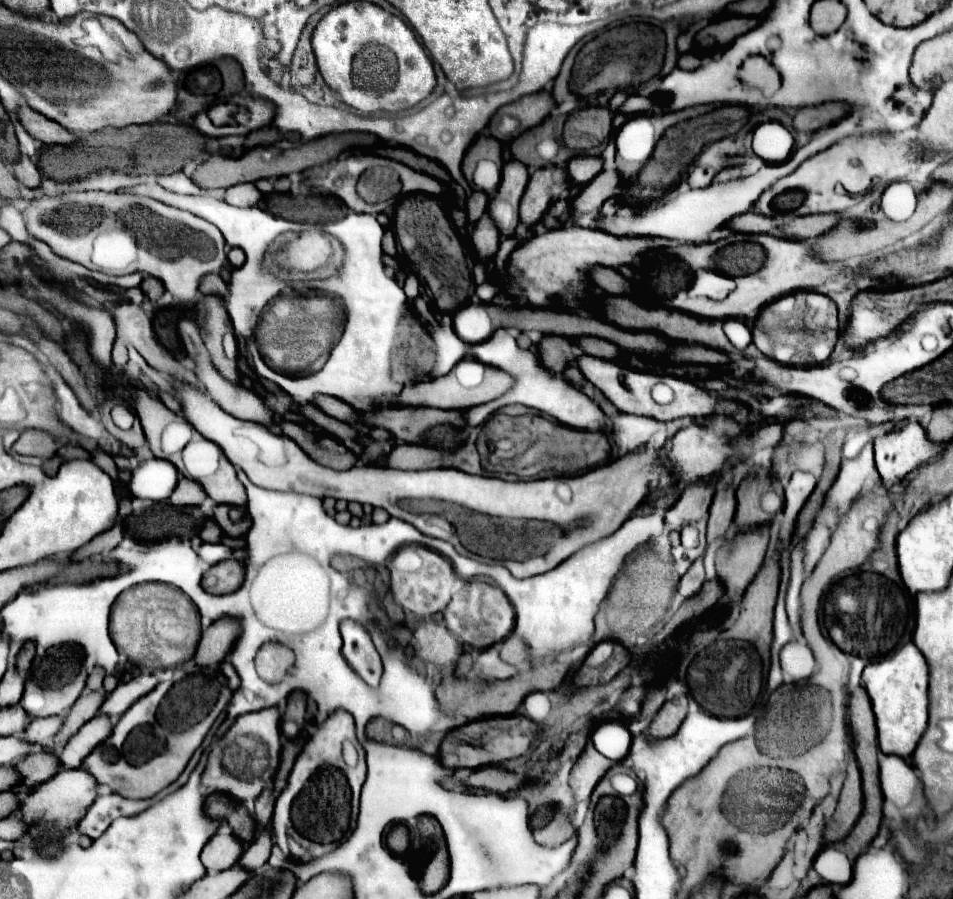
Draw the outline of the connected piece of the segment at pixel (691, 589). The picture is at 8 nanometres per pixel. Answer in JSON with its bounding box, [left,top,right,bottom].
[678,564,706,598]

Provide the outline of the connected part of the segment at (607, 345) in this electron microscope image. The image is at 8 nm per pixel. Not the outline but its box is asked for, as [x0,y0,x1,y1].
[576,336,620,360]

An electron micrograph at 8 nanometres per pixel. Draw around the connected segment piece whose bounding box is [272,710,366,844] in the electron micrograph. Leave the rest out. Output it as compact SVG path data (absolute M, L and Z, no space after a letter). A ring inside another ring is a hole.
M338 710L324 720L320 730L310 738L302 754L296 758L288 784L276 800L272 816L272 832L278 832L288 824L292 824L292 828L300 836L308 840L318 840L320 844L344 840L350 830L352 790L354 790L352 786L358 784L362 788L364 778L366 778L366 760L364 750L356 740L354 718L348 712ZM346 740L350 740L358 750L358 764L354 768L350 768L342 758L342 744ZM354 776L358 776L360 780L354 780Z

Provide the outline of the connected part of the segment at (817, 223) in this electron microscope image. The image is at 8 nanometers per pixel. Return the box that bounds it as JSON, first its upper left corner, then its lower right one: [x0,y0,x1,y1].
[782,214,840,240]

